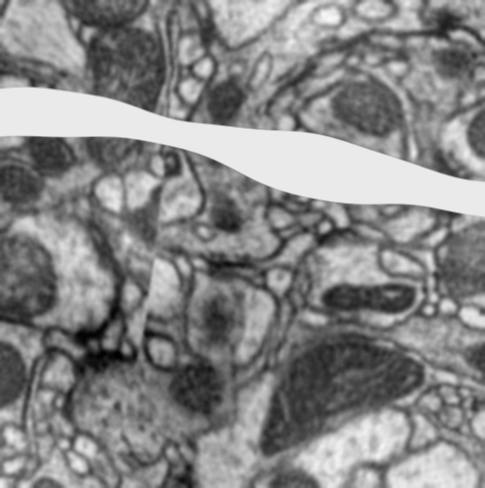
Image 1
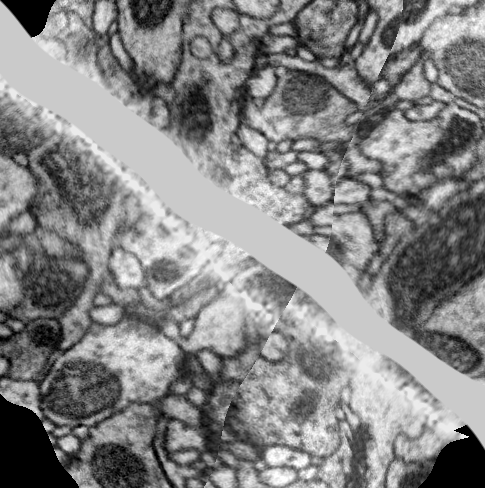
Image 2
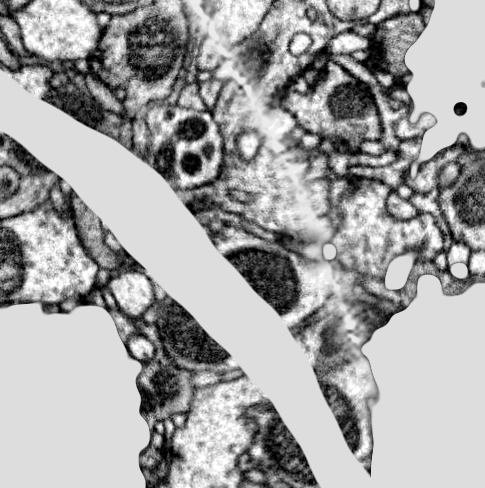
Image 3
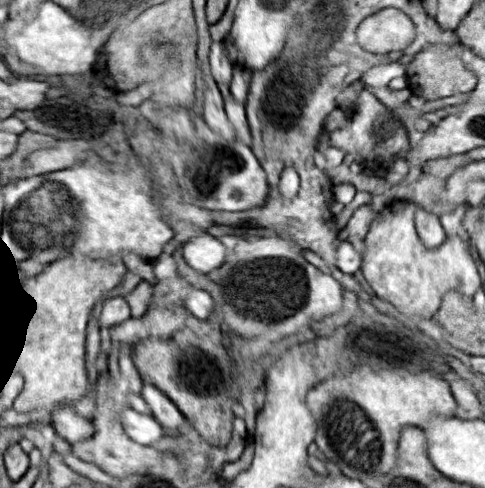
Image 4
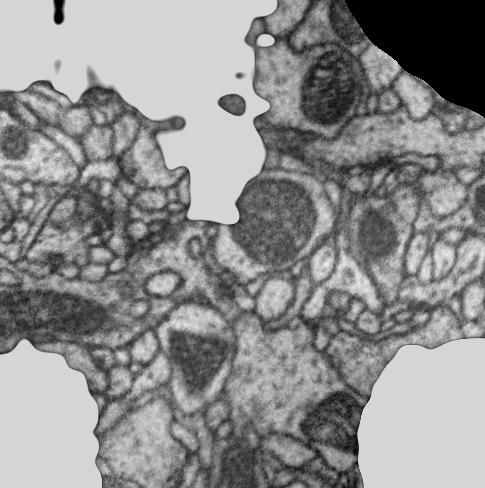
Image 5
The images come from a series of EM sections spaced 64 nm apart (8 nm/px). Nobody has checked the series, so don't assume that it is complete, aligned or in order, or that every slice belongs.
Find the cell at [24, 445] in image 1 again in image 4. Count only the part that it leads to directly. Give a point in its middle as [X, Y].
[74, 428]

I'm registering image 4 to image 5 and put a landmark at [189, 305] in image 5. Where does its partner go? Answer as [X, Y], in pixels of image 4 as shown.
[258, 194]

